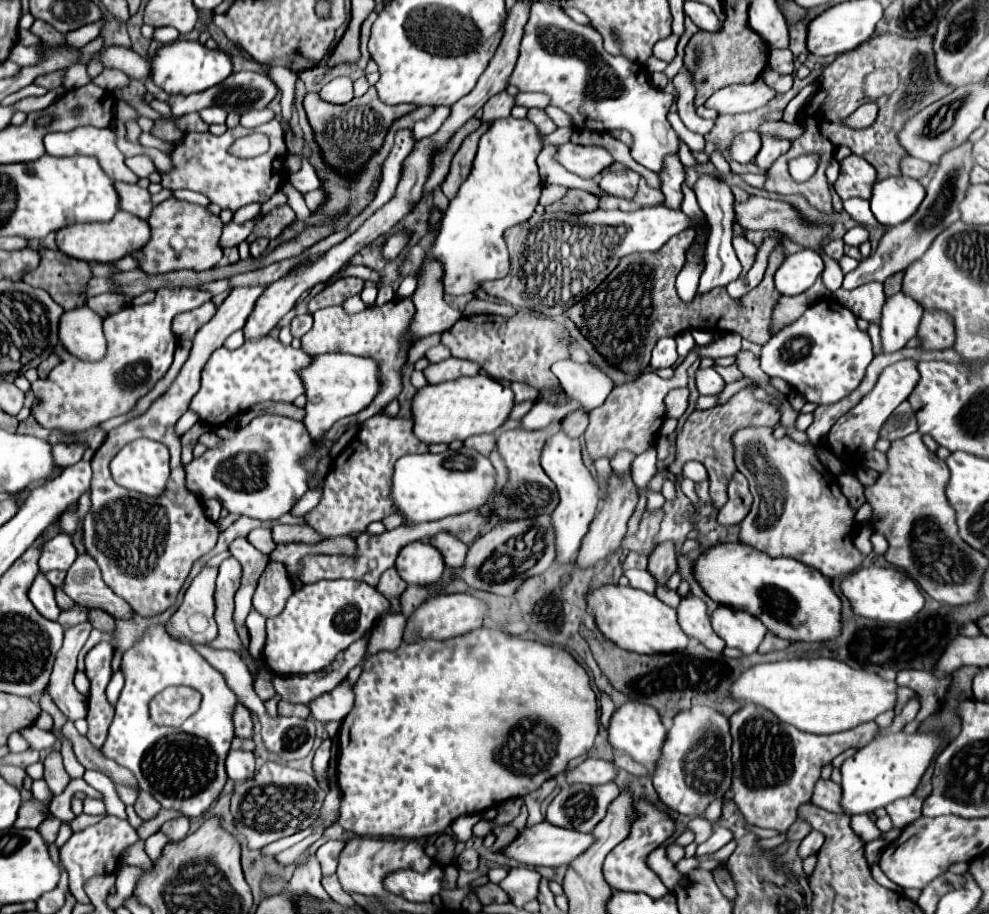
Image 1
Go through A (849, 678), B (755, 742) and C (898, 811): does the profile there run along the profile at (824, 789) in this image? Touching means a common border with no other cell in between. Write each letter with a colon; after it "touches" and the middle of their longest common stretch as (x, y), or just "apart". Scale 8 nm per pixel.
A: apart
B: touches (813, 789)
C: apart

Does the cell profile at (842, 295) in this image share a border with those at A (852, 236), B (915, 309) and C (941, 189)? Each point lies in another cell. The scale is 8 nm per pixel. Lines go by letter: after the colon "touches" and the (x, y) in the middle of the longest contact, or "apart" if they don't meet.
A: apart
B: touches (881, 310)
C: touches (861, 285)

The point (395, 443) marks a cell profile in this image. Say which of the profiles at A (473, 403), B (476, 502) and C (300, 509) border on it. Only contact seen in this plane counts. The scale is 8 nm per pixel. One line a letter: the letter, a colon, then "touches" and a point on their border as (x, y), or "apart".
A: touches (414, 434)
B: touches (393, 474)
C: touches (316, 505)

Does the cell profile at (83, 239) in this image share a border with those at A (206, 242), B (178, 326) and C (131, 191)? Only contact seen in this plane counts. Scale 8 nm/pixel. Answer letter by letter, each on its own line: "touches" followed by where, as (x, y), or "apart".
A: touches (146, 241)
B: apart
C: touches (133, 214)

